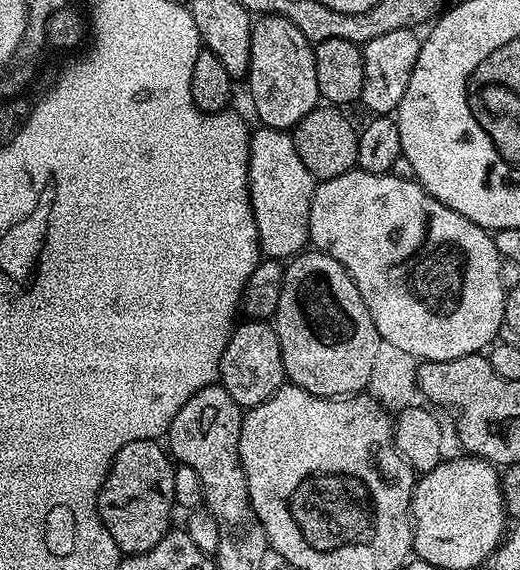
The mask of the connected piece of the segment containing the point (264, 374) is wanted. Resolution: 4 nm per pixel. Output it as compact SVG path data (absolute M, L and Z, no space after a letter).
M249 319L235 324L228 347L224 347L224 355L220 359L218 376L228 395L232 395L240 406L253 407L269 399L286 381L280 339L273 324Z

